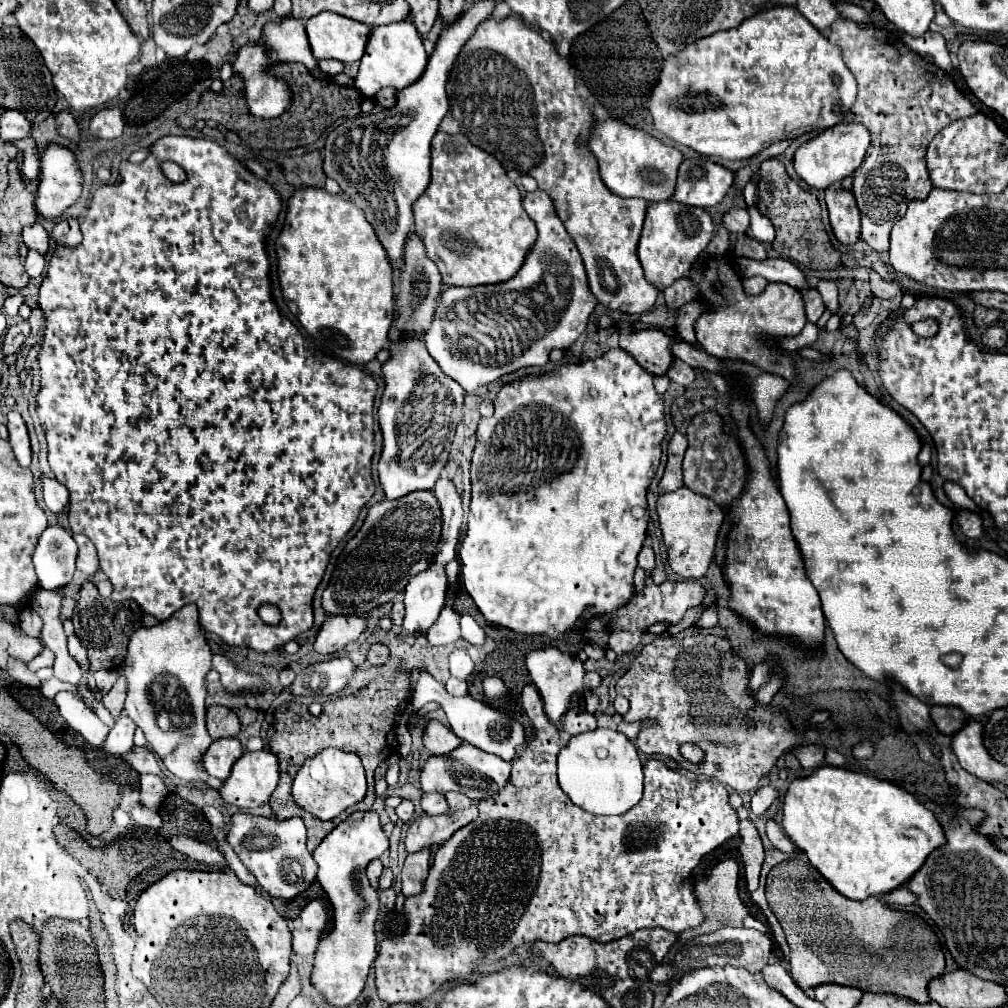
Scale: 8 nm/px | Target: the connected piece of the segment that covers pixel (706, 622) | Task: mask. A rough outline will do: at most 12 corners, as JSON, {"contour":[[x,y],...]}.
{"contour":[[708,606],[698,622],[700,628],[718,626],[716,606]]}

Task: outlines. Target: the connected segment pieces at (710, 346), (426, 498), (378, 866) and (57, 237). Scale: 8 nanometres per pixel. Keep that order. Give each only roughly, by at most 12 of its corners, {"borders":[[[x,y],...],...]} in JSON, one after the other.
{"borders":[[[732,258],[690,278],[716,312],[696,322],[698,344],[794,380],[766,336],[796,336],[802,294],[768,284],[746,296]],[[430,490],[370,506],[322,594],[364,616],[434,562]],[[376,858],[368,864],[366,876],[376,888],[382,874],[382,862]],[[76,218],[60,220],[52,230],[56,246],[82,240]]]}

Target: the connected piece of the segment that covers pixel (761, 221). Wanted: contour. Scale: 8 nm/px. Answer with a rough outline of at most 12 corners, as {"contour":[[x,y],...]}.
{"contour":[[756,208],[750,212],[750,230],[760,242],[774,240],[774,226]]}

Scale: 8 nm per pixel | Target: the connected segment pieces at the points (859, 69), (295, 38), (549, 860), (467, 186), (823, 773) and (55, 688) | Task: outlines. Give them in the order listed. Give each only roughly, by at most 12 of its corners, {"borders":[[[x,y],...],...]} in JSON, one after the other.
{"borders":[[[882,28],[828,40],[872,136],[852,188],[860,238],[888,250],[944,126],[976,114],[942,68]],[[296,18],[268,22],[262,42],[276,62],[318,68]],[[558,726],[438,848],[382,1002],[516,946],[702,924],[690,872],[738,832],[720,782],[650,758],[622,816],[570,804]],[[438,132],[416,234],[446,286],[510,280],[538,238],[520,190]],[[820,766],[782,828],[842,896],[904,886],[946,844],[892,782]],[[50,678],[42,684],[42,694],[54,698],[60,691],[69,691],[84,702],[74,685]]]}

